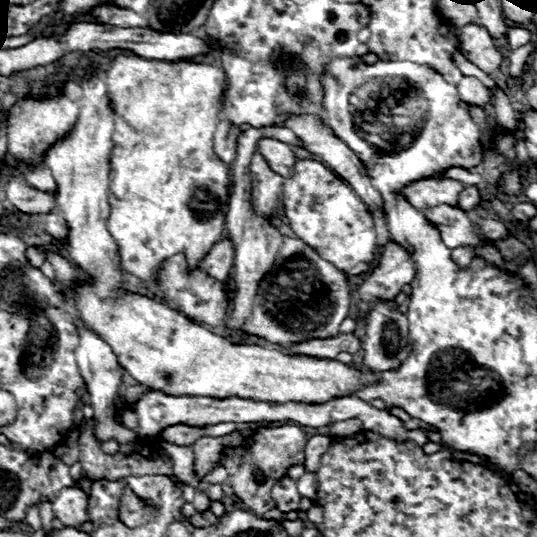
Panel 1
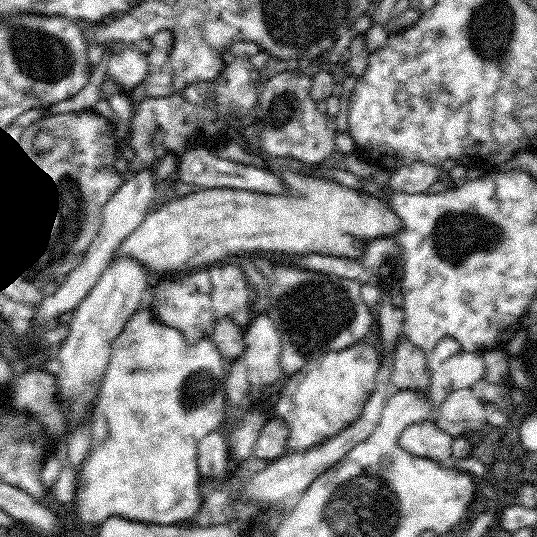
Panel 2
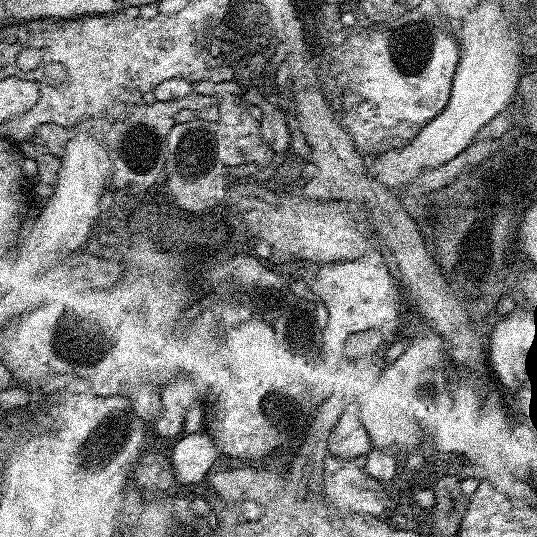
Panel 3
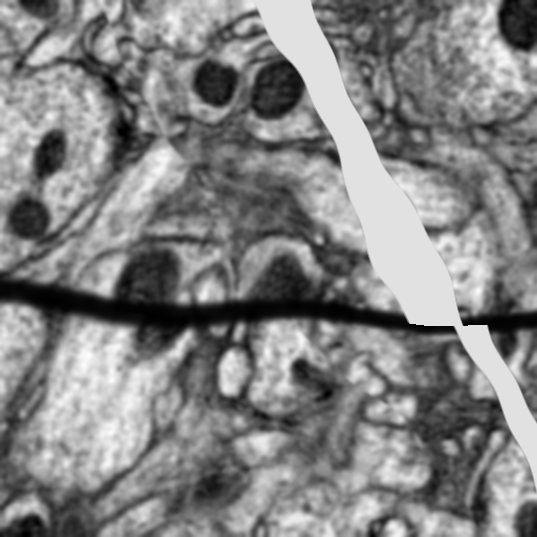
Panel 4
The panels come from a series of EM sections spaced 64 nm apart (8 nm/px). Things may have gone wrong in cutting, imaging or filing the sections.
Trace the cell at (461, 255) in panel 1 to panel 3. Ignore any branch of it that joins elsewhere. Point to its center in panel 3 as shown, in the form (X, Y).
(365, 342)

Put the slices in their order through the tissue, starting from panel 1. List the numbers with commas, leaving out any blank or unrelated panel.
1, 2, 4, 3

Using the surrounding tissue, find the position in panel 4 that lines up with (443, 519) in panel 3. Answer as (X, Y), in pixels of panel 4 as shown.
(466, 468)

